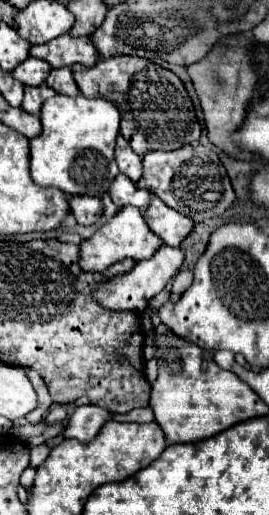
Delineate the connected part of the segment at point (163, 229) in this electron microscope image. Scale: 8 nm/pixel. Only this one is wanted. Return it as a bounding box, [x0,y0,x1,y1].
[144,195,194,247]

